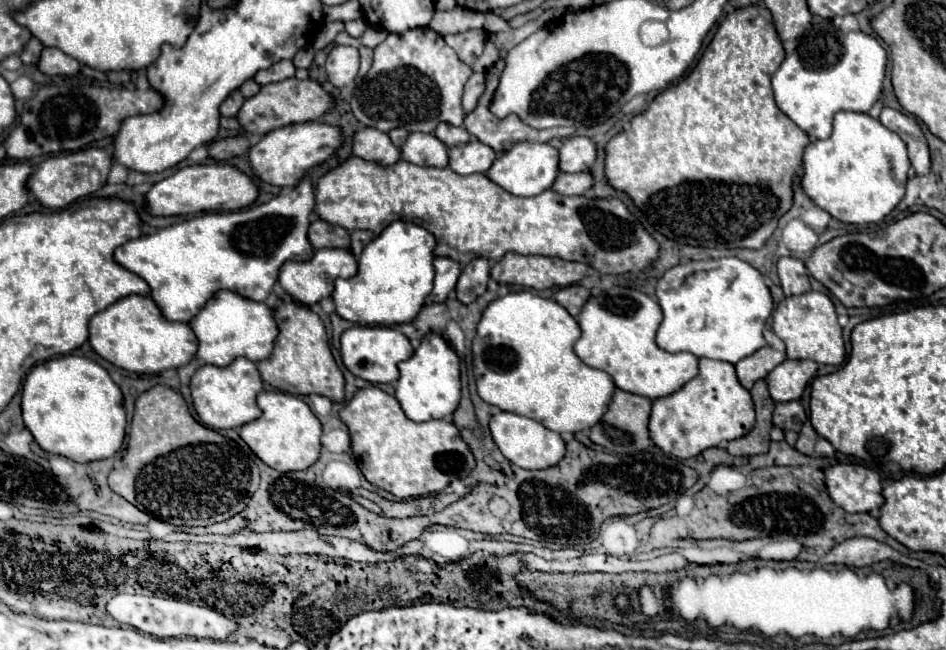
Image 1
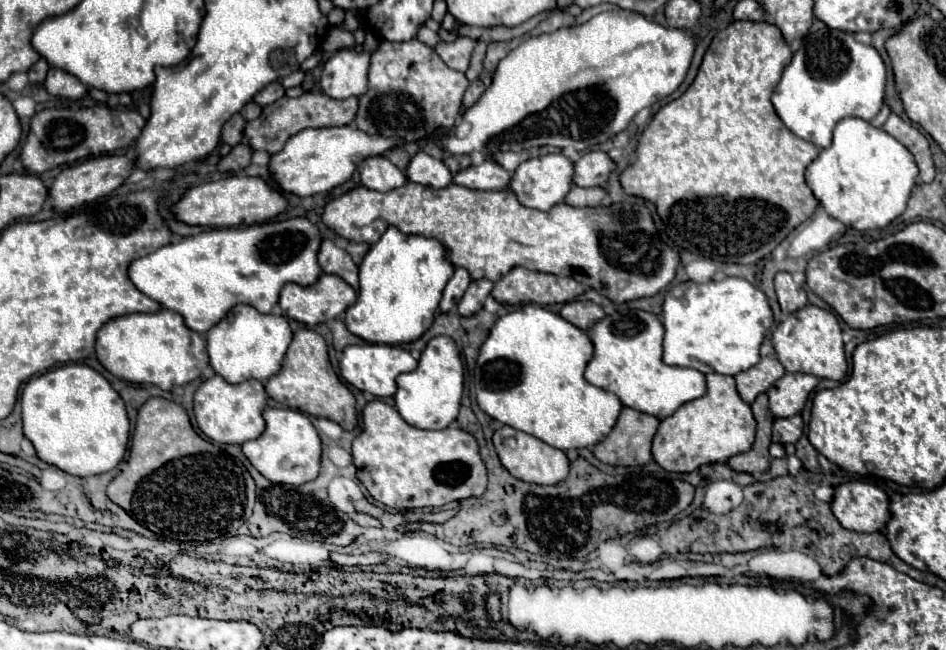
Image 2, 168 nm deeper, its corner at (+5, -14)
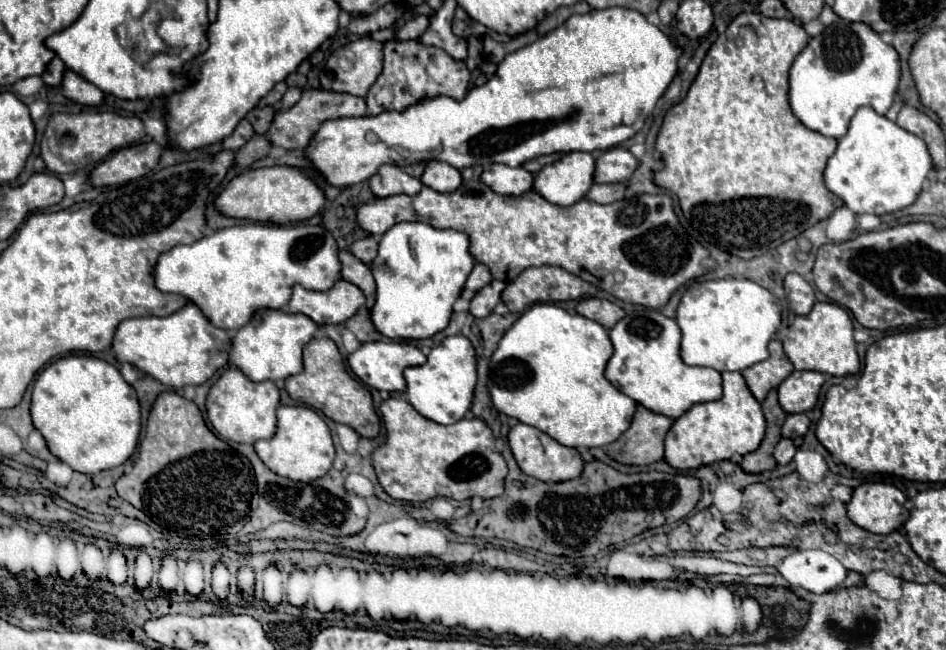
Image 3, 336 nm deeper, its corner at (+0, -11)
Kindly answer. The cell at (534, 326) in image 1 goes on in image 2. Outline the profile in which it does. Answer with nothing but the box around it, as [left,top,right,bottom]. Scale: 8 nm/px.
[474,304,622,452]

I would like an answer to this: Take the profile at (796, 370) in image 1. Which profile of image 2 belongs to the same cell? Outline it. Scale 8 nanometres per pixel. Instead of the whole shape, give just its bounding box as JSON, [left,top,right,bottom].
[768,374,818,418]

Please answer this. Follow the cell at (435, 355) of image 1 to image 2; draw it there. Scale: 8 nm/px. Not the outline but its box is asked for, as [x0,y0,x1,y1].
[394,336,464,430]

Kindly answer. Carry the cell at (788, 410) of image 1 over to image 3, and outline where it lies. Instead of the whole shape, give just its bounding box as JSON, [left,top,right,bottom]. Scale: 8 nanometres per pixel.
[781,413,809,439]

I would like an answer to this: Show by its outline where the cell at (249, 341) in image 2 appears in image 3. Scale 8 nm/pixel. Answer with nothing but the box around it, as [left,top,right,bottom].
[229,309,319,381]

